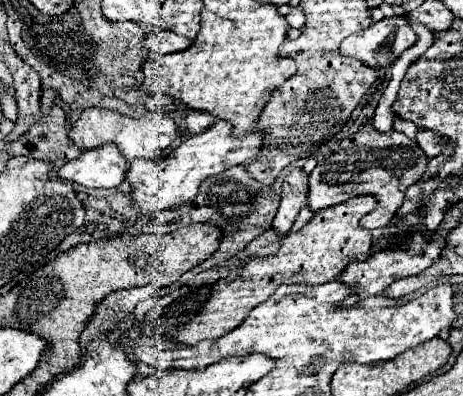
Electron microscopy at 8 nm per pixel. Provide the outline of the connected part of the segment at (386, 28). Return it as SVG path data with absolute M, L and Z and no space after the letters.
M393 16L345 38L341 44L341 54L357 58L375 70L383 70L391 66L403 50L413 46L415 40L417 36L409 28L407 20Z

